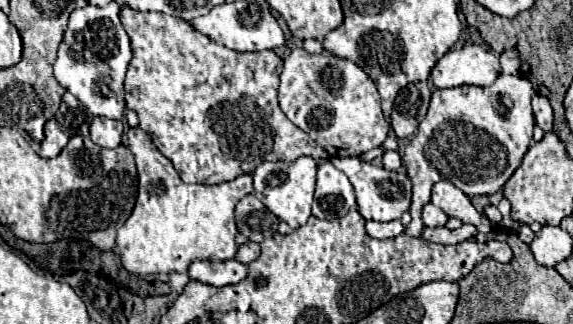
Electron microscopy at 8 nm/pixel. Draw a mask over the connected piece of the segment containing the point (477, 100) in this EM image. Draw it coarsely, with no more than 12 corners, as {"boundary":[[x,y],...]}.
{"boundary":[[435,90],[403,152],[413,182],[407,236],[449,180],[495,194],[531,140],[535,90]]}

